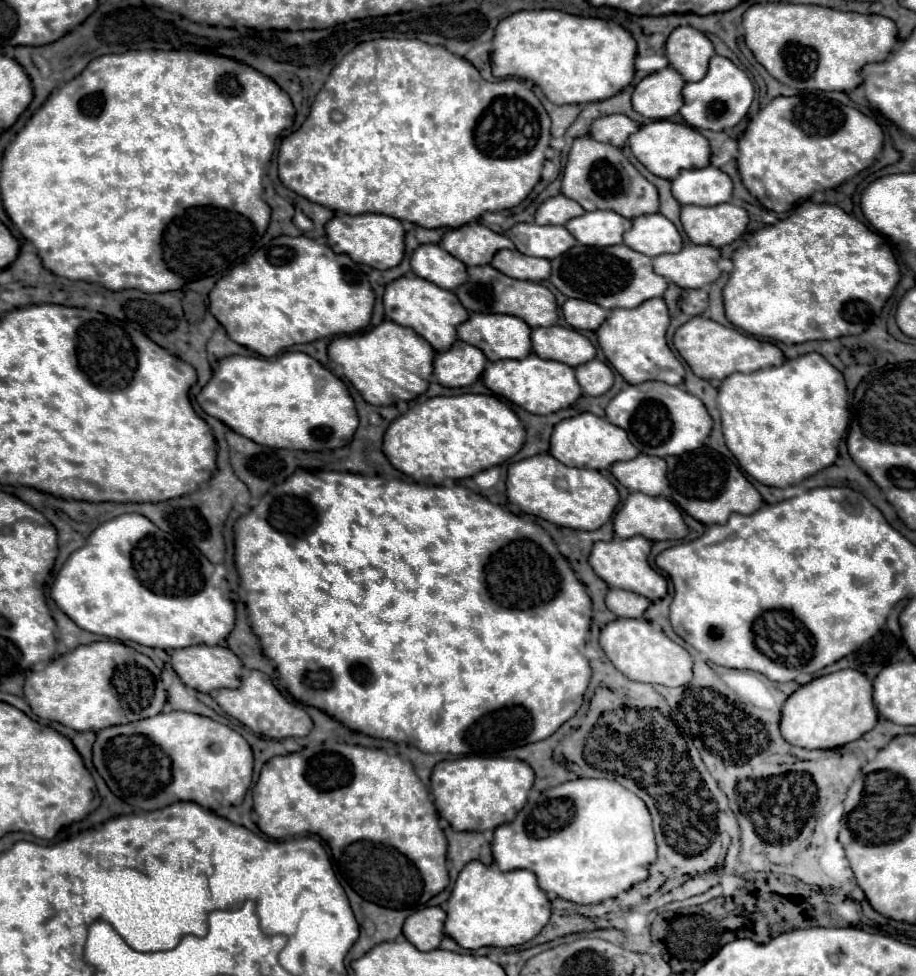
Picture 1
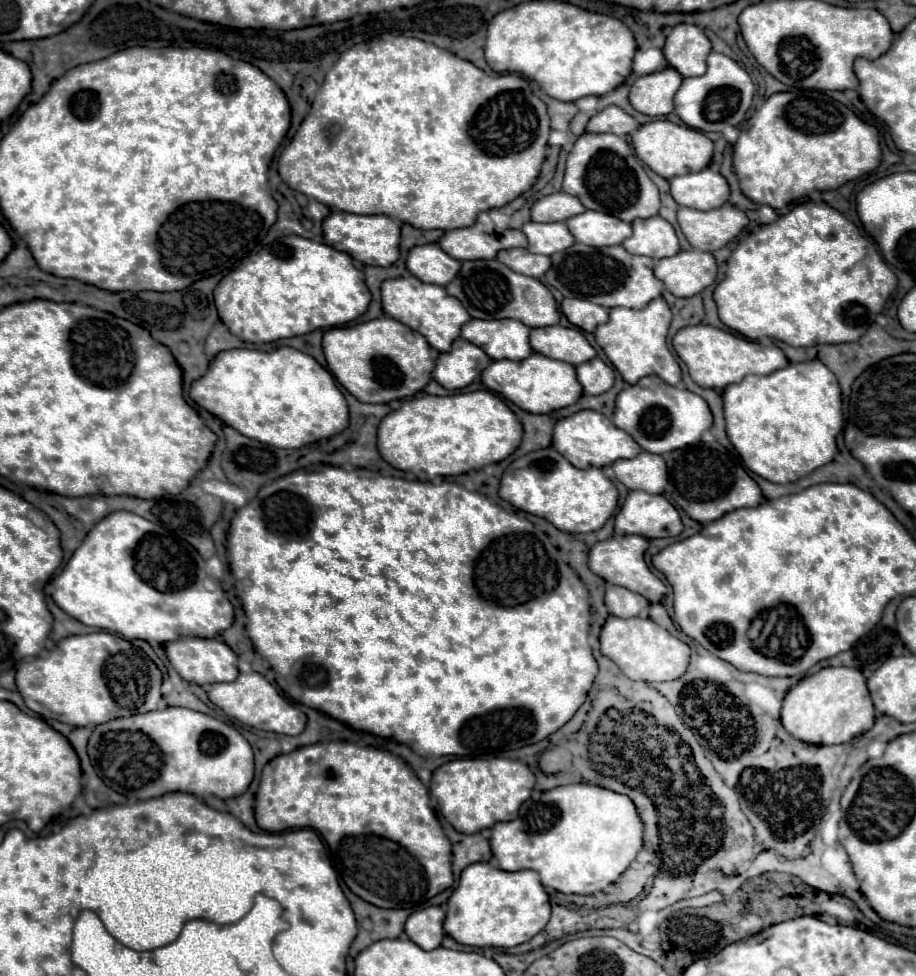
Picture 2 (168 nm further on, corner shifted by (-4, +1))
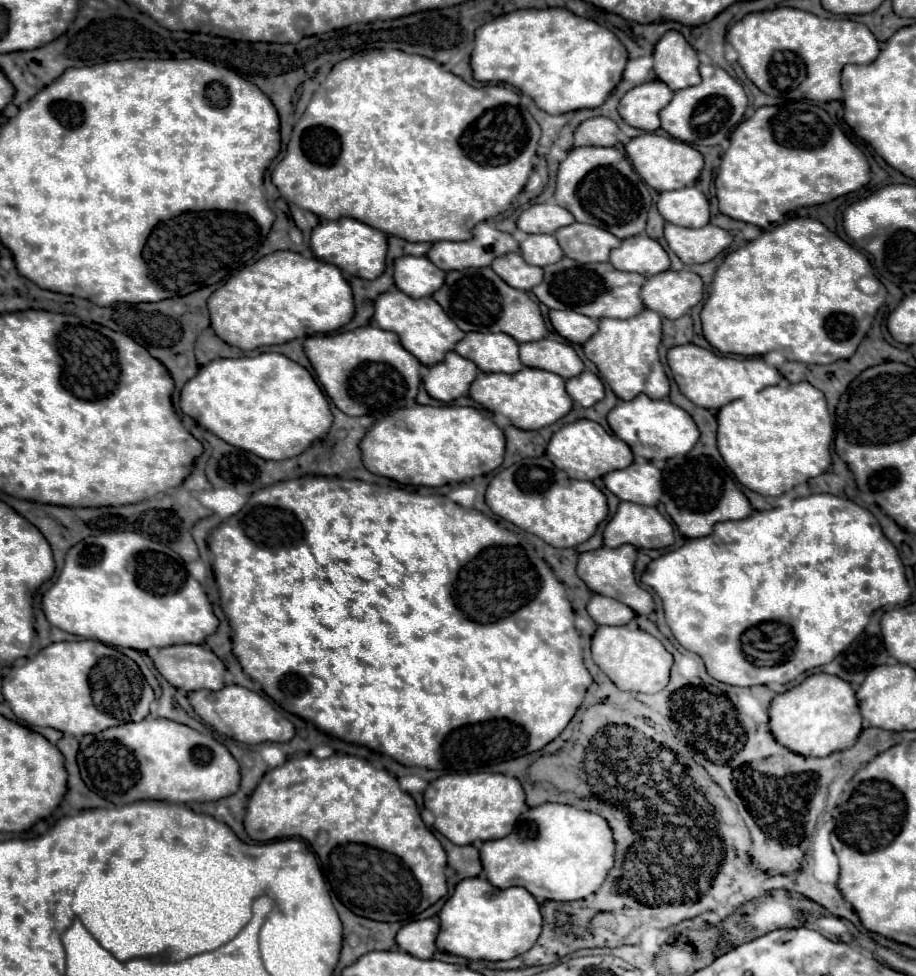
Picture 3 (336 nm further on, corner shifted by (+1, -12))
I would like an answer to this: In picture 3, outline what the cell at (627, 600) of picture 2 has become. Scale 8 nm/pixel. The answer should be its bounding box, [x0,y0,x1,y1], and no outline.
[587,594,635,626]

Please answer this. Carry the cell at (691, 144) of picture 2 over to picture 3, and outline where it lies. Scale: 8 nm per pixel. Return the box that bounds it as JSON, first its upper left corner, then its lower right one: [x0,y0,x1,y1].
[625,134,703,192]

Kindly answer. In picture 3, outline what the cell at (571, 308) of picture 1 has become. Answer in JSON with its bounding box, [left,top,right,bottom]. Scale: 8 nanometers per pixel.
[549,310,597,344]

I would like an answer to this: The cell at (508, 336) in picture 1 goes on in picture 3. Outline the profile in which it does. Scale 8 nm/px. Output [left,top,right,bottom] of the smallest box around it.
[455,332,523,374]

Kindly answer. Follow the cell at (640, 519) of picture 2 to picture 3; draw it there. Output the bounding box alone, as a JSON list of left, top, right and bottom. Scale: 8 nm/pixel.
[603,502,673,548]

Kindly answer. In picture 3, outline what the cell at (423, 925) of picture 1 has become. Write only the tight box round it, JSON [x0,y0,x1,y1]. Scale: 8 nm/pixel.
[397,918,439,960]

